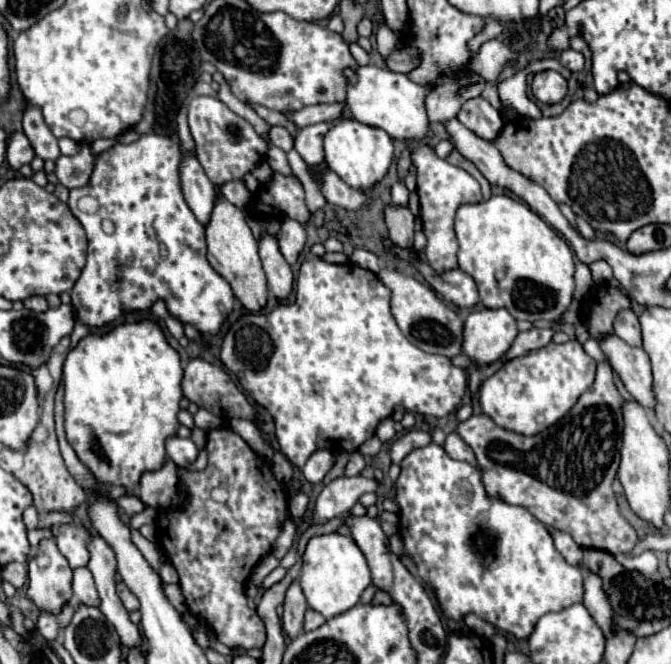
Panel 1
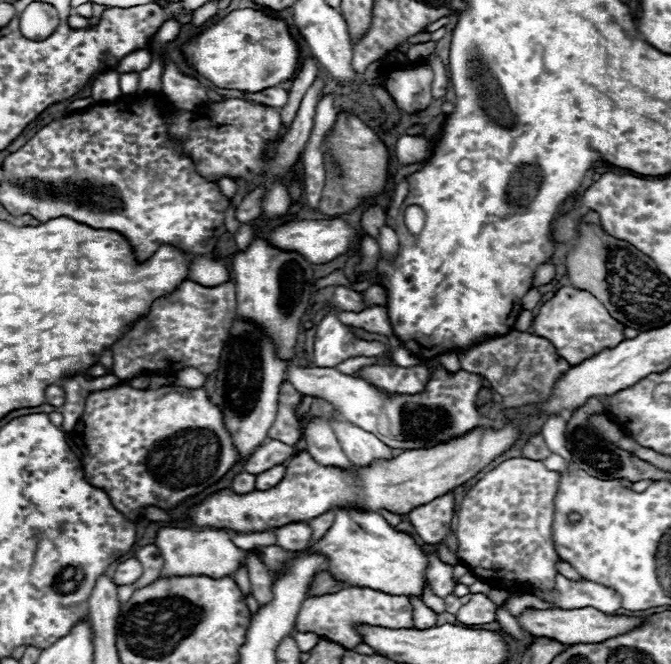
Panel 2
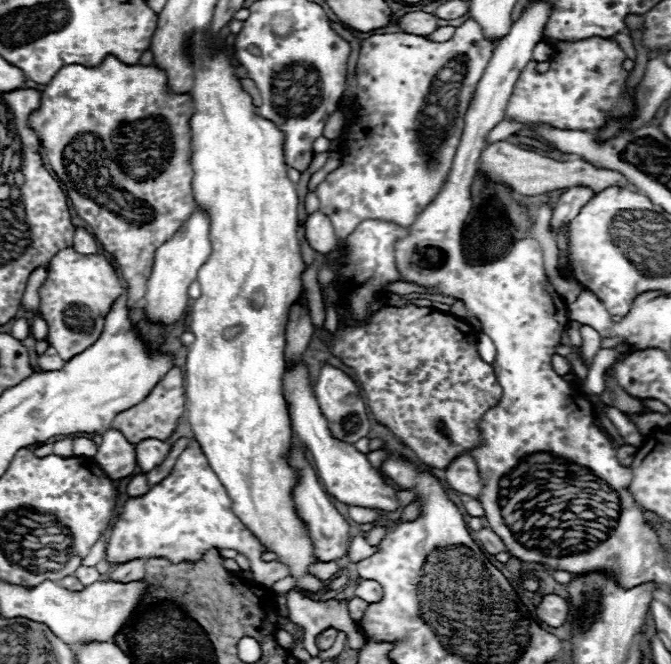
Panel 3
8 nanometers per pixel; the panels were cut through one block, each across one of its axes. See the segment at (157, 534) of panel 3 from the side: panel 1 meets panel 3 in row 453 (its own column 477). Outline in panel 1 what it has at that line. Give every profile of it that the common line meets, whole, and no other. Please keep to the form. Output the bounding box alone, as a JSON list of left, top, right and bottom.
[412,146,480,274]

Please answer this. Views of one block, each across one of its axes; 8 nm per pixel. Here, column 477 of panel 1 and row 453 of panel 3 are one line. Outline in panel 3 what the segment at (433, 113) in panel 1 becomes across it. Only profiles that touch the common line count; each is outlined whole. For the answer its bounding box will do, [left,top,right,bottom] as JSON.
[74,438,98,456]

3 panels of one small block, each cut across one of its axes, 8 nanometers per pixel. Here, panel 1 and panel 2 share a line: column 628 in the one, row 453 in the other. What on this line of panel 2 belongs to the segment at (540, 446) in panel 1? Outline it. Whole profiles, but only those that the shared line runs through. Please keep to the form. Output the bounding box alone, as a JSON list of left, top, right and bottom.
[524,434,552,460]

